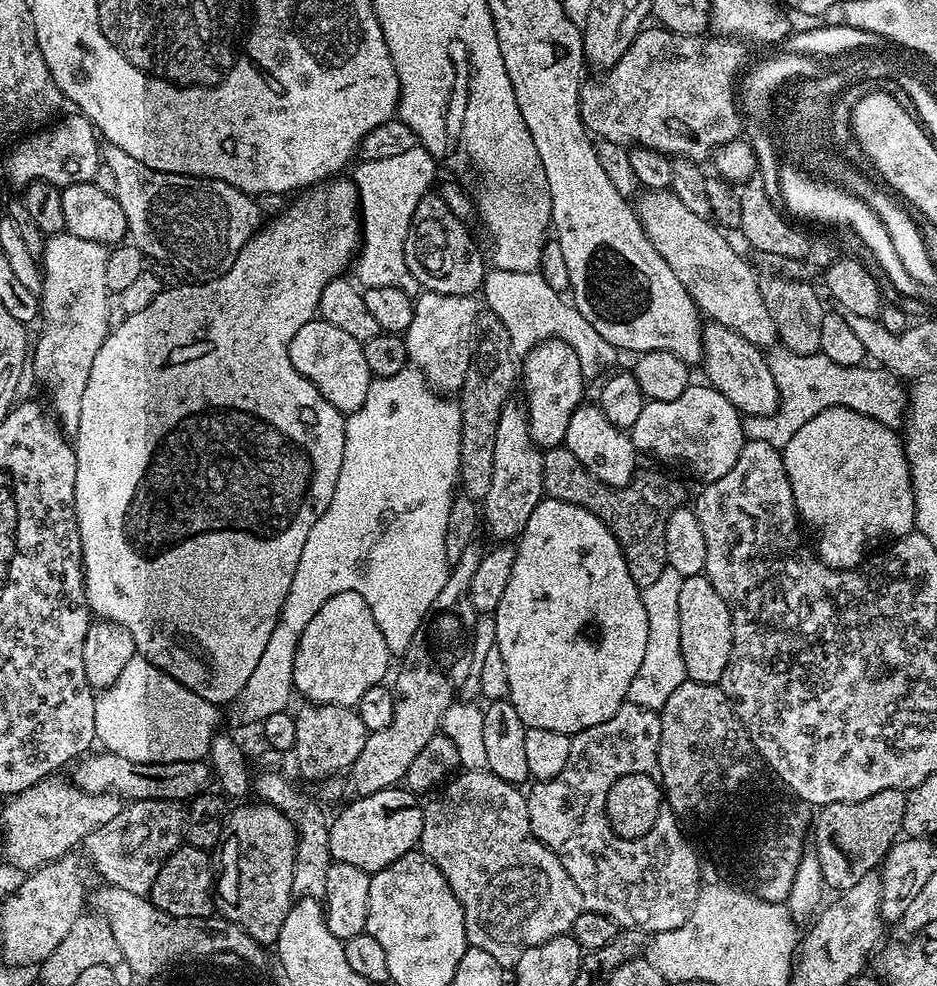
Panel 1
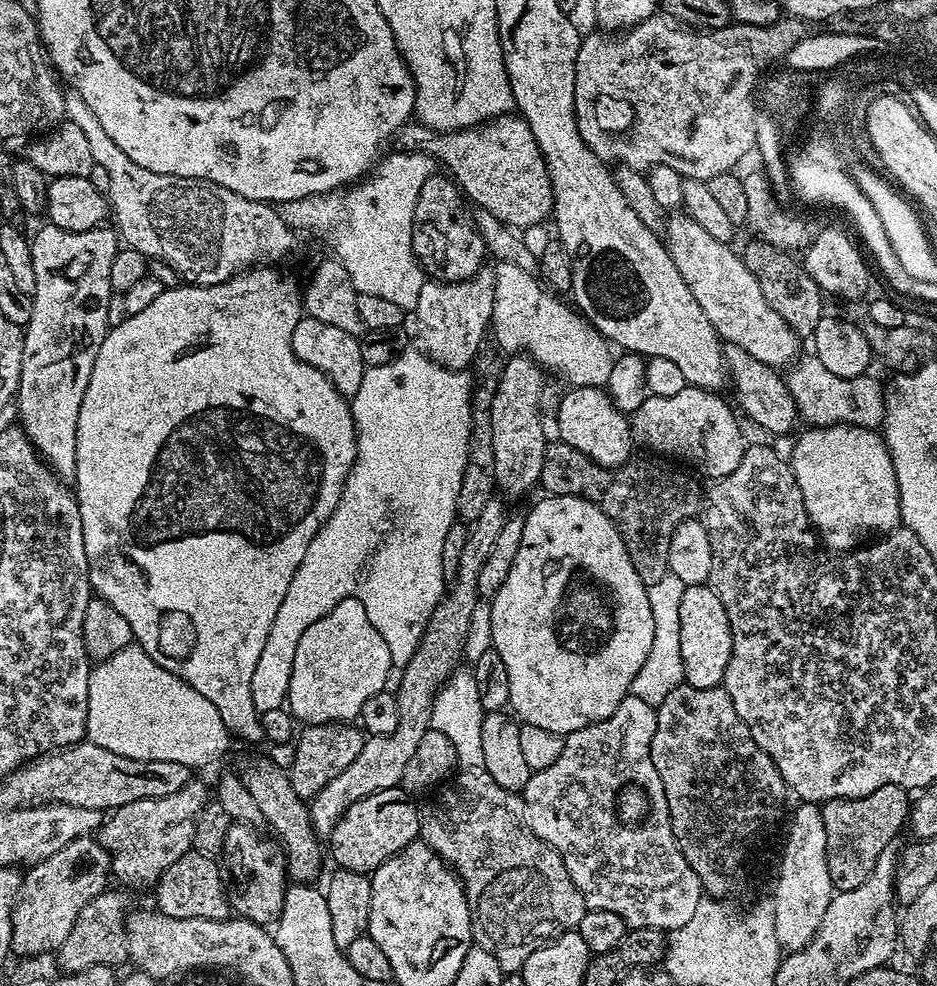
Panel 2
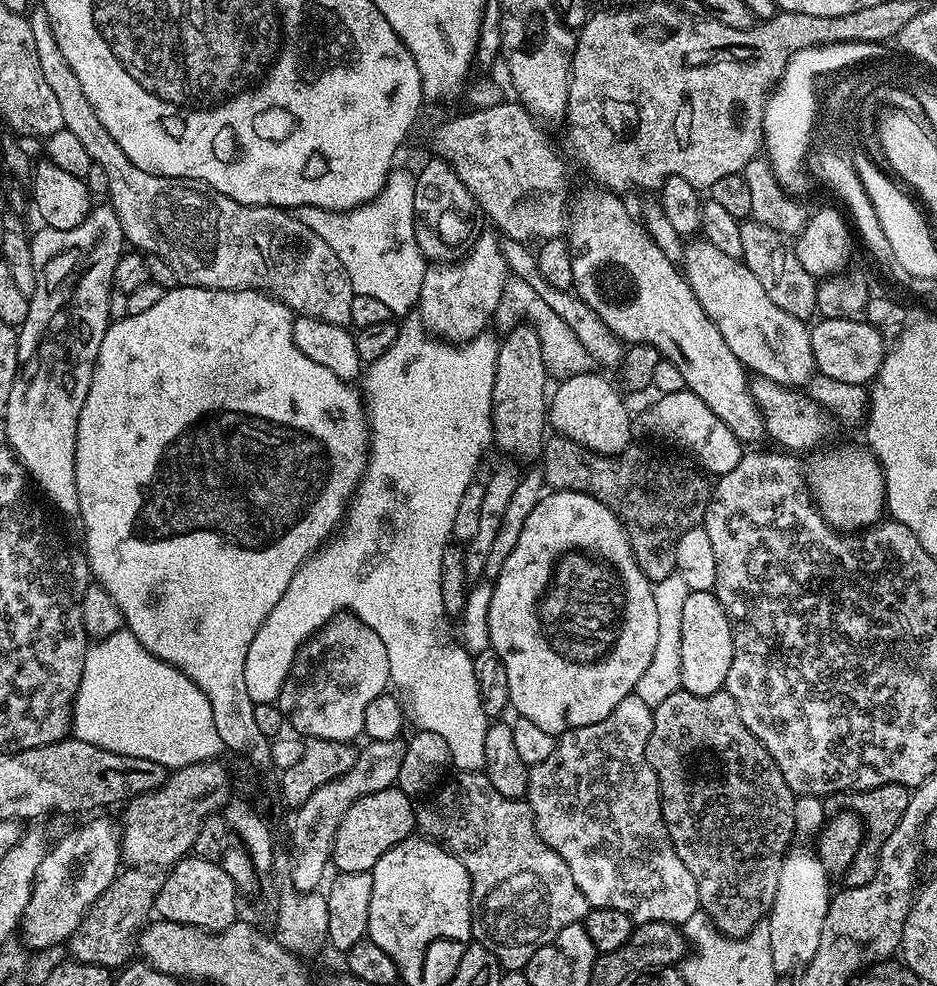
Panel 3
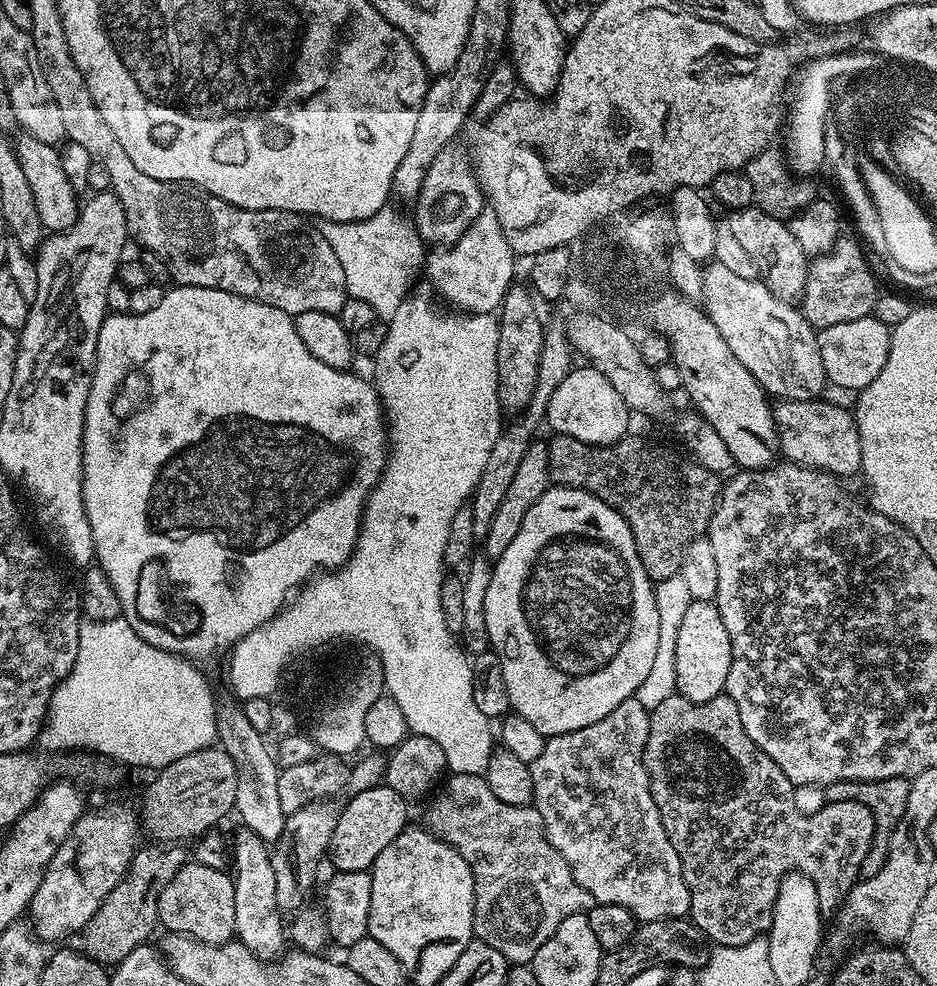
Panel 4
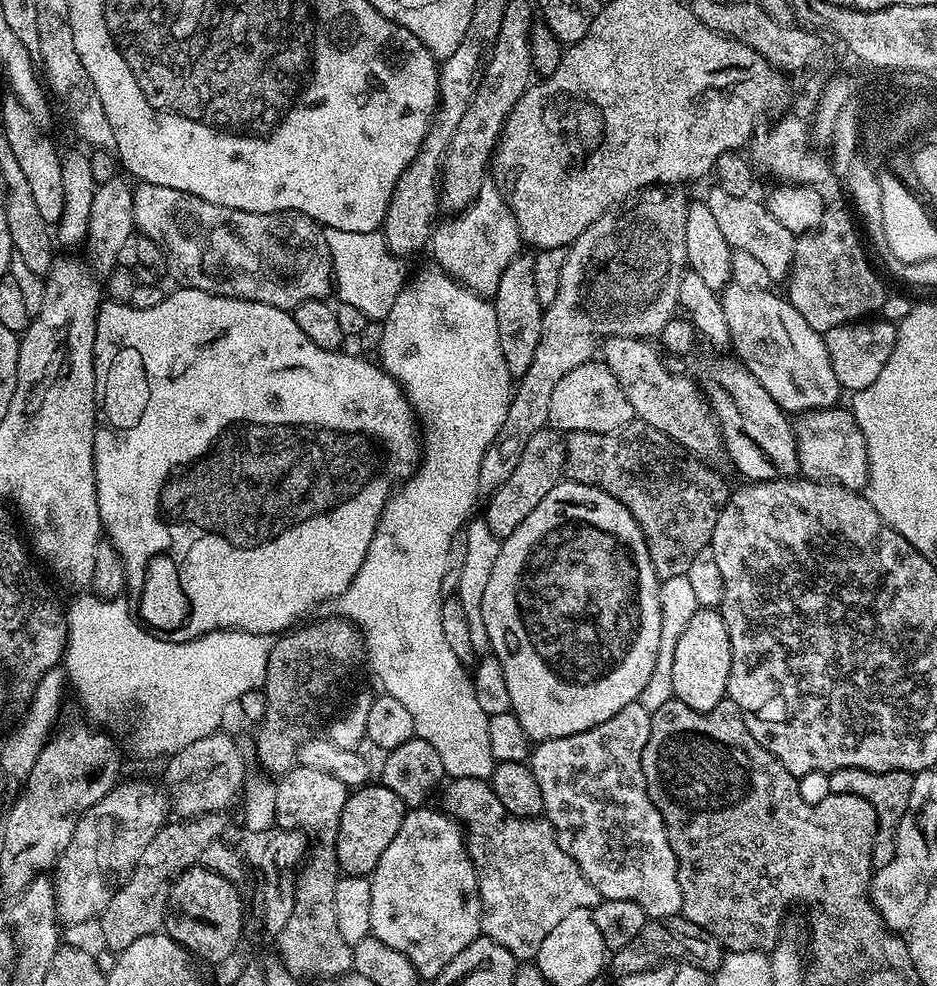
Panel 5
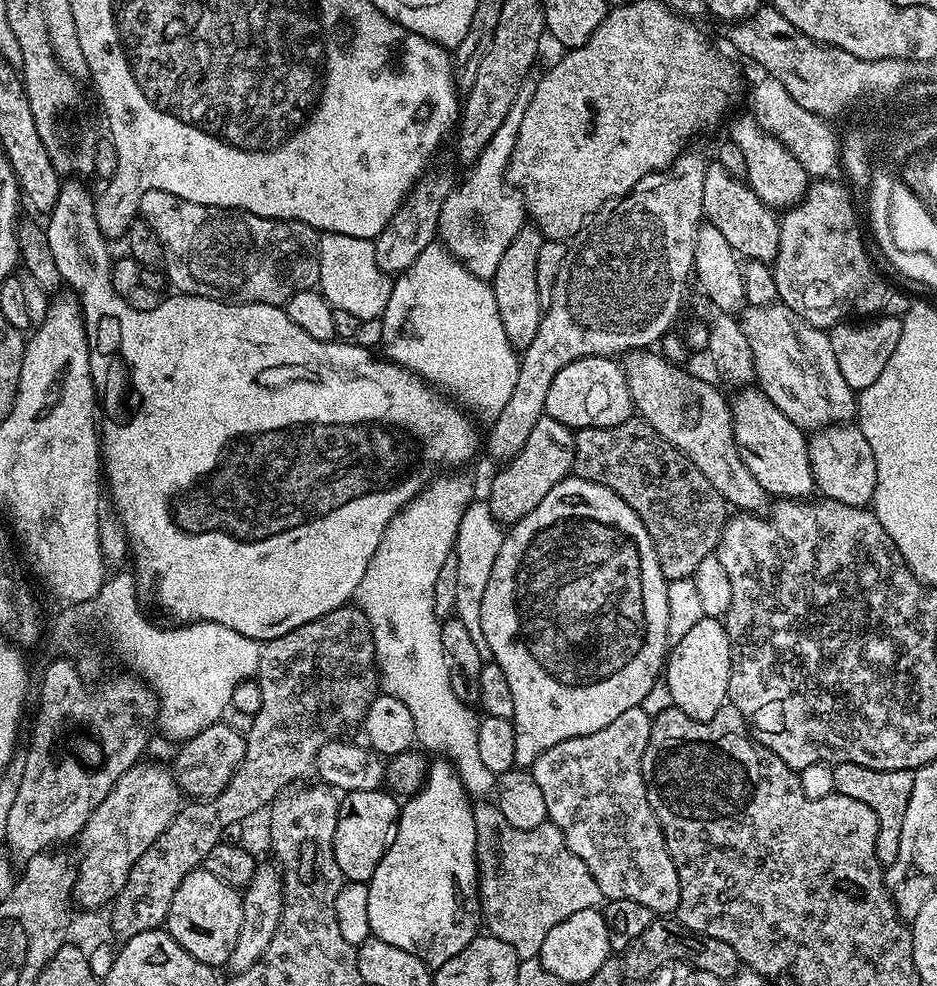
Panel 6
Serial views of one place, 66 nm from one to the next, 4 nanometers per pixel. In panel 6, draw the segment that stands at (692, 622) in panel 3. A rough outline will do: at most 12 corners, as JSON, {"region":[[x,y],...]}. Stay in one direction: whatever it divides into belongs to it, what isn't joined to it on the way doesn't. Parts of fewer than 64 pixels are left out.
{"region":[[704,616],[671,645],[662,673],[682,714],[728,700],[732,647]]}

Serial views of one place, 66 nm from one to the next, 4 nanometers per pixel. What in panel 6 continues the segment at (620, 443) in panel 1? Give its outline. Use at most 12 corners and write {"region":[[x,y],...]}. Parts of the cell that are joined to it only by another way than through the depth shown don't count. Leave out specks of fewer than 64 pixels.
{"region":[[611,356],[562,366],[544,415],[573,430],[633,419]]}

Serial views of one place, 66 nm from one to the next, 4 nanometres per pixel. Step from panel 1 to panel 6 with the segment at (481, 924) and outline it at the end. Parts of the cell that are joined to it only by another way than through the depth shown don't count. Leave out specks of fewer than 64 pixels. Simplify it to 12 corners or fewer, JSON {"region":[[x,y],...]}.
{"region":[[472,809],[478,908],[521,960],[598,882],[551,822]]}

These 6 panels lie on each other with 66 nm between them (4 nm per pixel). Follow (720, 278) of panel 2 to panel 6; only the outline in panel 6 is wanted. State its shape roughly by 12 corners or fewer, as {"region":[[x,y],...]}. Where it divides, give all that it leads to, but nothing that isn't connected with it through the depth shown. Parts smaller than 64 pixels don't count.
{"region":[[779,302],[739,324],[755,383],[805,430],[855,417],[825,329]]}

